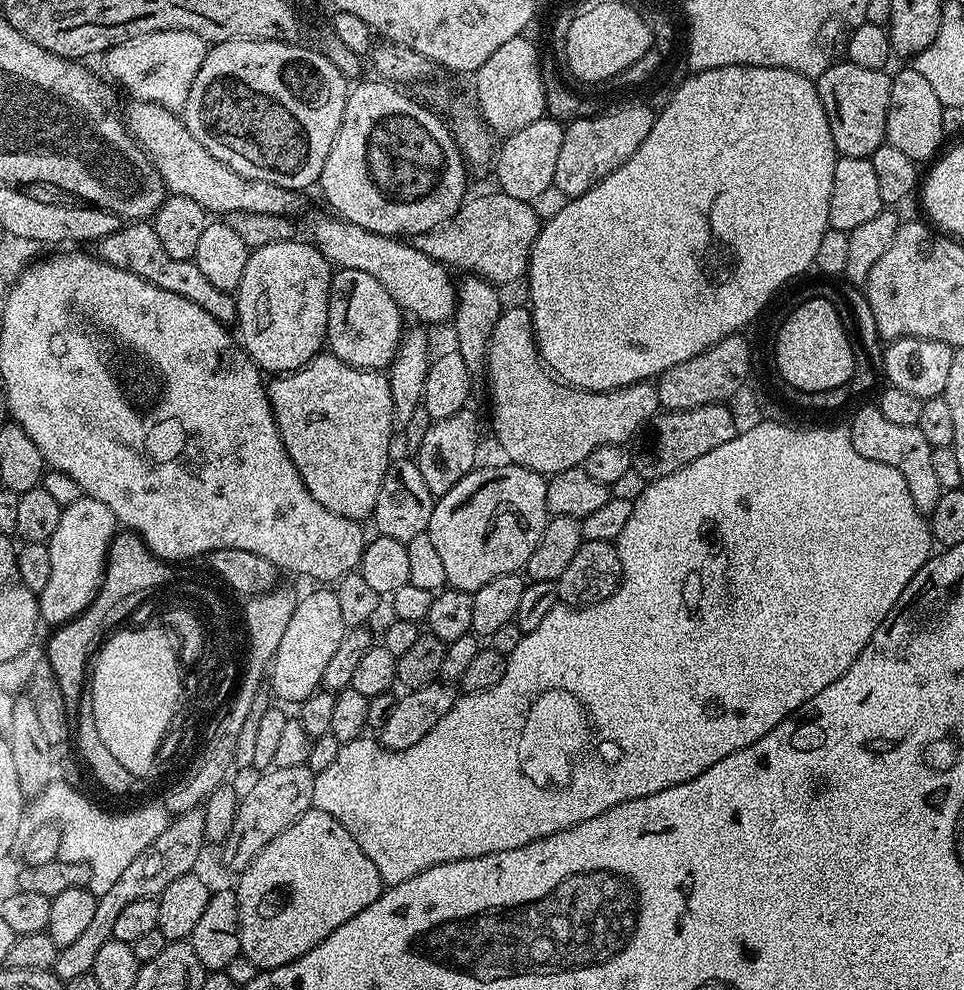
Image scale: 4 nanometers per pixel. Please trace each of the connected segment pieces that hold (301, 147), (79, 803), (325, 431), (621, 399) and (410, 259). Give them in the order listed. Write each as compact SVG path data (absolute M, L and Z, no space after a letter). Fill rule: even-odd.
M231 40L221 44L211 45L202 62L202 70L198 70L198 78L194 78L194 86L190 86L190 98L186 98L182 109L184 125L218 158L218 162L226 162L230 170L238 170L238 174L246 174L246 178L262 178L262 182L274 182L283 188L295 188L297 190L308 190L315 185L322 174L322 166L326 166L326 158L330 154L330 146L334 146L334 138L342 126L342 118L346 110L346 102L350 91L349 77L343 76L326 58L323 51L312 48L303 48L303 43L289 42L287 40Z
M59 778L53 779L31 801L30 816L33 821L51 822L60 829L59 859L90 866L87 888L100 897L121 877L126 866L166 830L170 814L159 803L136 808L133 812L103 812L72 786Z
M324 350L296 372L277 375L273 380L276 381L273 384L271 381L267 389L278 434L302 482L306 482L306 490L310 490L310 494L314 494L314 498L322 502L326 510L342 518L357 522L364 522L367 516L369 519L375 513L378 494L382 490L382 478L393 455L392 428L396 419L387 375L383 371L355 368L333 356L331 351Z
M505 307L490 334L488 347L488 392L492 395L492 432L511 463L529 468L551 478L562 470L581 467L590 454L603 444L624 444L661 411L658 394L651 383L631 384L609 392L583 392L580 388L569 388L556 379L544 366L540 352L536 349L536 335L532 329L532 314L527 307Z
M322 216L312 226L312 242L331 265L337 269L362 270L370 278L378 278L386 286L386 294L409 317L417 316L425 325L451 321L456 314L457 281L439 260L422 254L411 243L397 237L380 235L364 227L354 226L336 216ZM329 216L329 217L328 217ZM452 275L452 276L451 276ZM409 312L409 313L408 313Z

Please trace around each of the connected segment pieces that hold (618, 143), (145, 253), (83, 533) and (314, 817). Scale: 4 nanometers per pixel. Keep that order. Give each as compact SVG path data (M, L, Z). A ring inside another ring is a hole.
M632 104L629 108L620 108L617 112L604 112L573 120L567 125L562 138L562 151L558 153L558 163L554 169L554 188L564 198L586 194L600 180L618 170L646 142L646 134L650 134L654 119L653 109L644 104Z
M125 223L99 241L98 248L100 248L98 256L105 263L113 264L122 270L130 270L162 290L170 290L172 294L182 294L182 298L190 298L190 302L202 306L202 310L206 310L206 314L213 316L220 324L232 326L237 323L235 295L218 290L218 286L213 286L206 279L206 274L198 270L195 259L170 258L170 254L162 250L162 242L158 242L158 234L153 230L151 223Z
M81 495L78 502L60 509L58 526L48 540L50 550L50 578L46 590L38 594L40 618L45 625L59 626L81 616L96 597L100 578L104 575L104 560L108 547L118 531L114 514L102 502Z
M314 807L306 814L302 814L302 818L298 818L298 822L294 822L289 828L282 830L282 834L278 834L278 838L274 838L254 858L254 862L250 862L250 866L246 866L246 870L239 873L237 880L240 881L234 884L234 891L238 898L238 914L240 915L240 950L242 955L250 958L250 962L254 962L257 970L286 966L291 960L296 960L302 954L314 950L314 946L318 946L318 942L322 942L334 930L338 930L338 926L350 922L350 918L354 918L354 914L362 914L362 910L366 910L366 906L370 906L370 902L377 900L386 887L378 874L378 869L374 867L374 862L370 862L370 858L366 858L366 854L362 854L362 846L358 846L358 842L354 842L354 838L350 838L350 830L346 830L346 826L342 826L342 822L338 818L332 818L330 814Z

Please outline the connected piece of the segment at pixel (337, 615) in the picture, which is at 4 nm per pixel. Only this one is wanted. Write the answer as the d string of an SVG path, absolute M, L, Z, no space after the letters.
M320 586L317 592L308 592L297 599L294 614L290 614L290 622L282 633L282 642L278 642L278 650L270 665L270 692L285 705L299 706L309 700L320 688L322 673L334 650L338 650L338 642L342 642L346 631L342 622L342 610L338 606L335 591Z

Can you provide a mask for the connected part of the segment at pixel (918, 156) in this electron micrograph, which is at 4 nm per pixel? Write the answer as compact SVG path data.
M908 66L900 73L895 73L892 76L890 106L886 114L887 143L898 146L898 150L903 150L911 160L931 161L941 151L940 143L946 140L942 128L944 107L942 102L938 102L938 94L934 94L934 89L927 84L926 78L922 78L922 74L918 74L916 67Z

